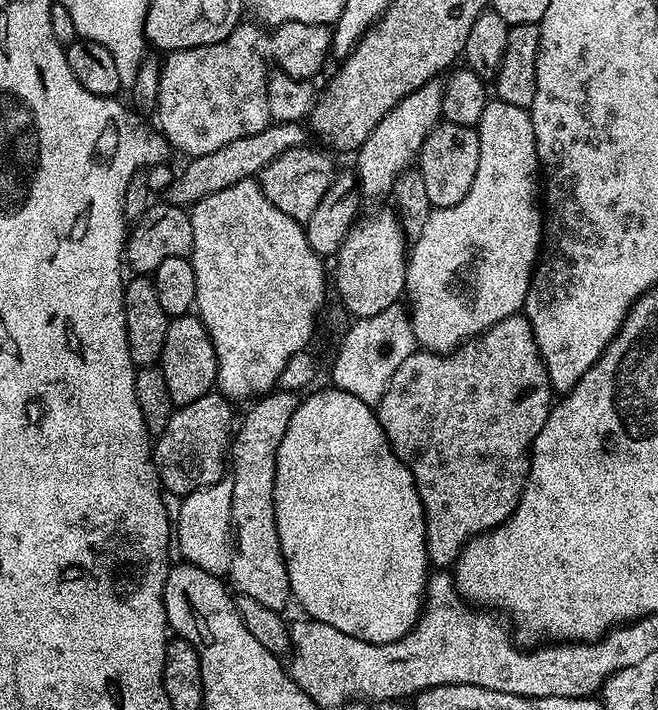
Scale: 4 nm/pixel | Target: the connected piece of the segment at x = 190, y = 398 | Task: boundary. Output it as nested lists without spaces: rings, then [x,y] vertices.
[[[195,314],[173,316],[168,321],[166,342],[158,361],[162,374],[166,374],[166,387],[170,389],[173,405],[198,402],[198,398],[207,396],[217,387],[216,351],[212,345],[206,326]]]

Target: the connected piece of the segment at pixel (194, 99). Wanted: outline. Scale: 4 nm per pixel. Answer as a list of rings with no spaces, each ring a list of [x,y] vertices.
[[[246,24],[236,27],[222,42],[173,52],[163,61],[160,70],[160,93],[155,107],[155,111],[160,112],[159,131],[175,151],[177,148],[178,151],[185,152],[185,157],[195,158],[202,154],[210,154],[234,139],[249,136],[254,130],[263,129],[269,123],[264,93],[264,55],[268,52],[268,40],[254,25]]]

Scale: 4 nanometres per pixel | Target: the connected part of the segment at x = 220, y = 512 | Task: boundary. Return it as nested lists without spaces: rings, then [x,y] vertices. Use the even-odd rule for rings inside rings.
[[[225,478],[205,488],[194,490],[180,501],[180,513],[174,522],[174,544],[180,547],[185,561],[198,570],[206,570],[221,578],[229,575],[232,567],[232,515],[230,506],[234,502],[234,486]]]

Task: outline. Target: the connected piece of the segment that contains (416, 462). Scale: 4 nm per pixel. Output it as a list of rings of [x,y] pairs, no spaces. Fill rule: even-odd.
[[[517,314],[498,322],[493,328],[483,332],[481,336],[477,336],[475,340],[461,344],[455,352],[441,354],[417,350],[410,358],[406,358],[406,362],[402,362],[402,366],[398,366],[394,378],[390,378],[390,386],[386,390],[386,394],[379,402],[378,415],[382,430],[394,450],[394,454],[408,467],[416,483],[416,489],[424,507],[429,565],[440,570],[451,569],[459,558],[460,551],[473,536],[479,536],[482,532],[496,528],[503,520],[512,515],[524,493],[524,483],[528,480],[528,471],[532,465],[532,444],[536,441],[536,435],[542,430],[549,412],[554,407],[552,396],[554,397],[554,389],[548,383],[548,371],[544,360],[540,357],[528,317],[523,314]]]

